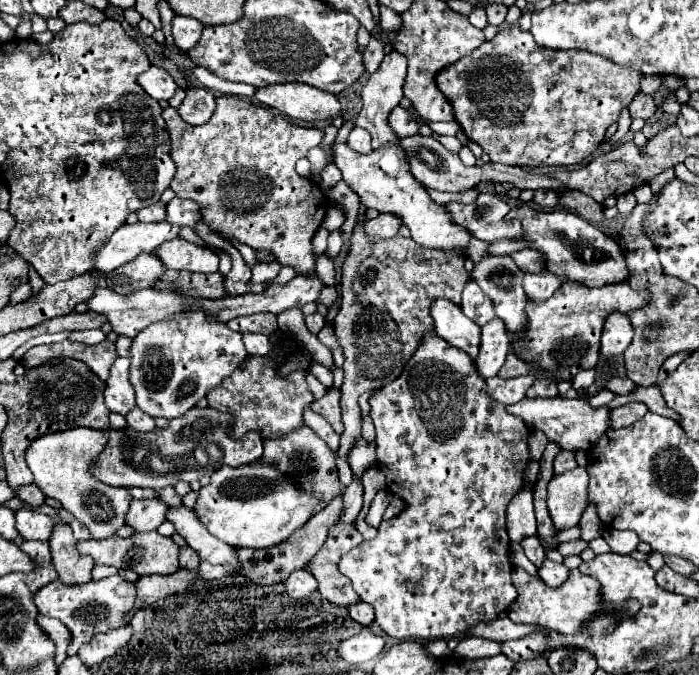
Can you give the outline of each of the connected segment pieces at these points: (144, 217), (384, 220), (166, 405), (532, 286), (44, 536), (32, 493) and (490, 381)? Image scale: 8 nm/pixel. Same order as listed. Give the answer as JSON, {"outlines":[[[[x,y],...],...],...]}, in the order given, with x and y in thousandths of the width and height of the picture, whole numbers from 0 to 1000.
{"outlines":[[[[225,299],[210,308],[202,308],[202,314],[196,314],[196,320],[199,320],[199,329],[230,329],[230,326],[236,326],[236,302]]],[[[542,317],[534,326],[525,326],[519,332],[525,353],[559,353],[568,347],[574,329],[568,323],[559,323],[559,317]]],[[[268,456],[202,489],[187,507],[185,530],[196,601],[219,619],[230,616],[242,622],[265,613],[265,607],[293,590],[305,572],[316,572],[356,524],[345,492],[333,492],[296,459]]],[[[777,397],[774,403],[751,403],[751,412],[748,412],[748,427],[754,439],[768,441],[768,444],[785,441],[791,430],[797,430],[797,424],[803,421],[805,415],[785,397]]],[[[44,753],[21,756],[21,782],[33,800],[70,800],[79,770]]],[[[39,717],[39,720],[30,720],[24,726],[24,738],[39,744],[41,750],[47,753],[56,753],[62,744],[64,744],[64,732],[59,732],[59,726],[53,726],[50,717]]],[[[754,554],[745,560],[731,560],[731,563],[720,563],[714,557],[697,560],[697,584],[711,593],[714,599],[734,599],[751,590],[751,578],[765,566],[765,557]]]]}

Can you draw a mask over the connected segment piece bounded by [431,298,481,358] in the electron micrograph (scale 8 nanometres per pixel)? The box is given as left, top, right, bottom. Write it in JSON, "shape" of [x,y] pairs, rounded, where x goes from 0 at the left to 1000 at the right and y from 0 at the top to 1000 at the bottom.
{"shape":[[[637,441],[619,444],[617,471],[622,474],[622,489],[631,501],[637,501],[645,513],[668,521],[674,530],[682,530],[688,486],[671,474],[651,447]]]}

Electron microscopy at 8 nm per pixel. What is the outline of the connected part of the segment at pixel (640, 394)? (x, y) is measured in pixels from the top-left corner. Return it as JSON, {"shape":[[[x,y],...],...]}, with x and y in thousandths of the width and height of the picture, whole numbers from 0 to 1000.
{"shape":[[[937,570],[931,573],[910,572],[897,587],[883,585],[874,596],[868,597],[867,601],[871,606],[877,606],[907,594],[920,596],[927,603],[927,607],[934,612],[960,619],[969,625],[973,624],[973,616],[954,603],[944,576]]]}

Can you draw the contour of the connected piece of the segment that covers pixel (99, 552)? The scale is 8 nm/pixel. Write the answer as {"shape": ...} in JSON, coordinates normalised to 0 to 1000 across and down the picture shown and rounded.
{"shape":[[[202,788],[202,791],[190,791],[187,797],[170,797],[165,791],[162,797],[150,797],[150,800],[113,800],[110,818],[116,824],[130,824],[136,830],[136,836],[156,836],[170,844],[185,841],[185,844],[196,847],[199,853],[247,850],[256,844],[256,839],[253,839],[256,809],[245,797],[236,797],[225,788]]]}

